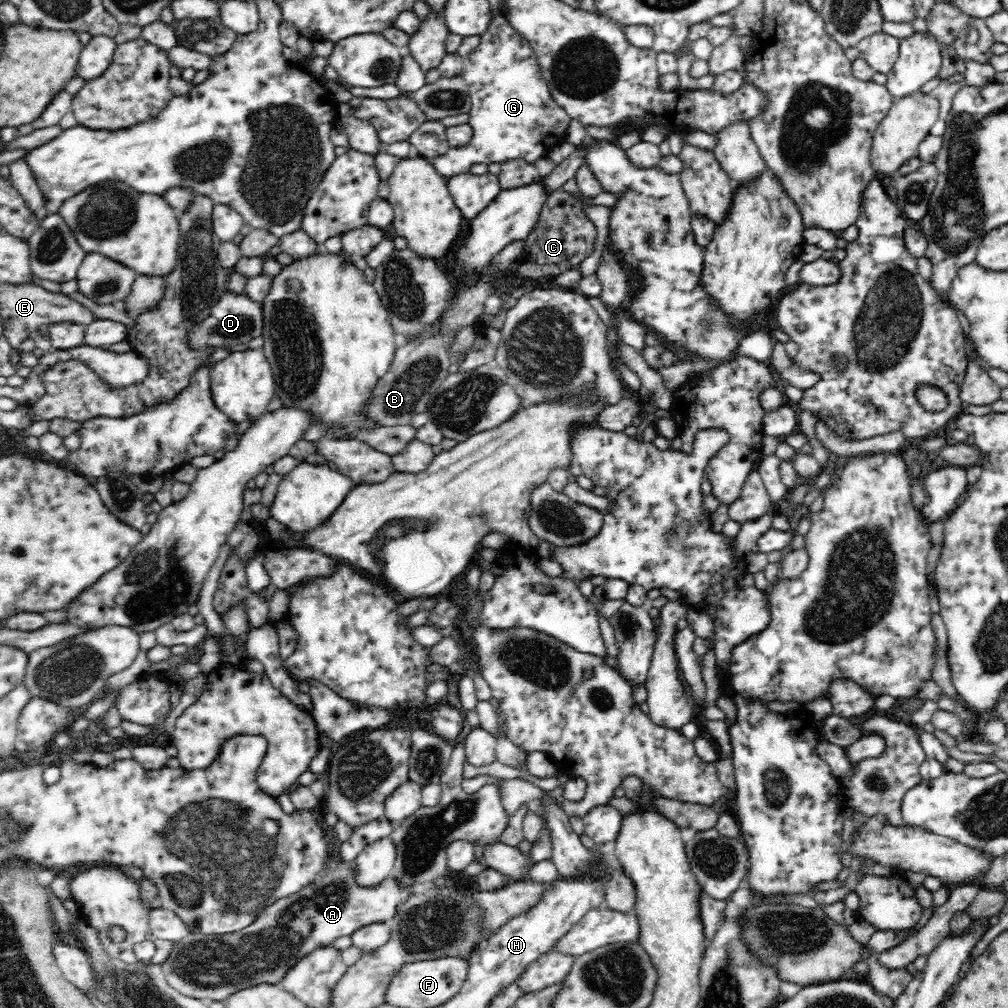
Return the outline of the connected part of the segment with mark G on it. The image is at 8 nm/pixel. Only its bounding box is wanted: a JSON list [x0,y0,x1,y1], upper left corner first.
[420,14,571,177]

